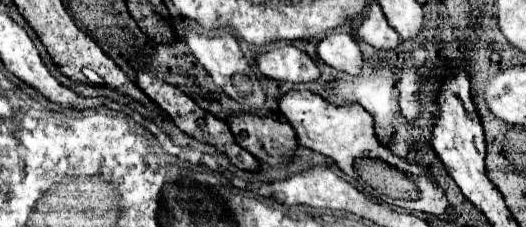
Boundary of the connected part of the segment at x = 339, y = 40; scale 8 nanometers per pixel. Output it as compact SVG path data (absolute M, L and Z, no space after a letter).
M337 30L333 34L327 34L323 40L319 40L317 56L325 64L343 70L347 74L359 74L363 62L361 50L347 30Z

